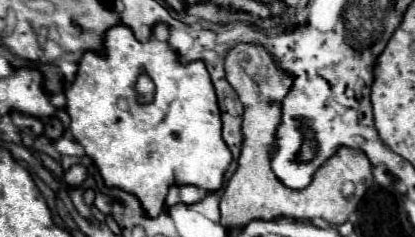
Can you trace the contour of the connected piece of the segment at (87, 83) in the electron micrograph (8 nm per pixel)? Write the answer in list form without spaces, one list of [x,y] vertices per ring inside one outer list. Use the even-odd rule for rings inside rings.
[[[114,26],[104,38],[106,56],[86,52],[78,64],[78,74],[66,94],[66,112],[70,116],[70,134],[82,144],[84,152],[96,164],[104,184],[108,188],[120,188],[138,198],[144,214],[156,218],[164,210],[164,200],[170,186],[192,184],[204,192],[218,192],[224,182],[224,172],[232,162],[232,154],[222,140],[222,120],[216,102],[216,92],[210,82],[210,74],[204,62],[182,64],[178,54],[158,40],[140,44],[132,30],[126,26]],[[140,72],[146,72],[154,82],[154,98],[148,104],[138,102],[134,92]]]

